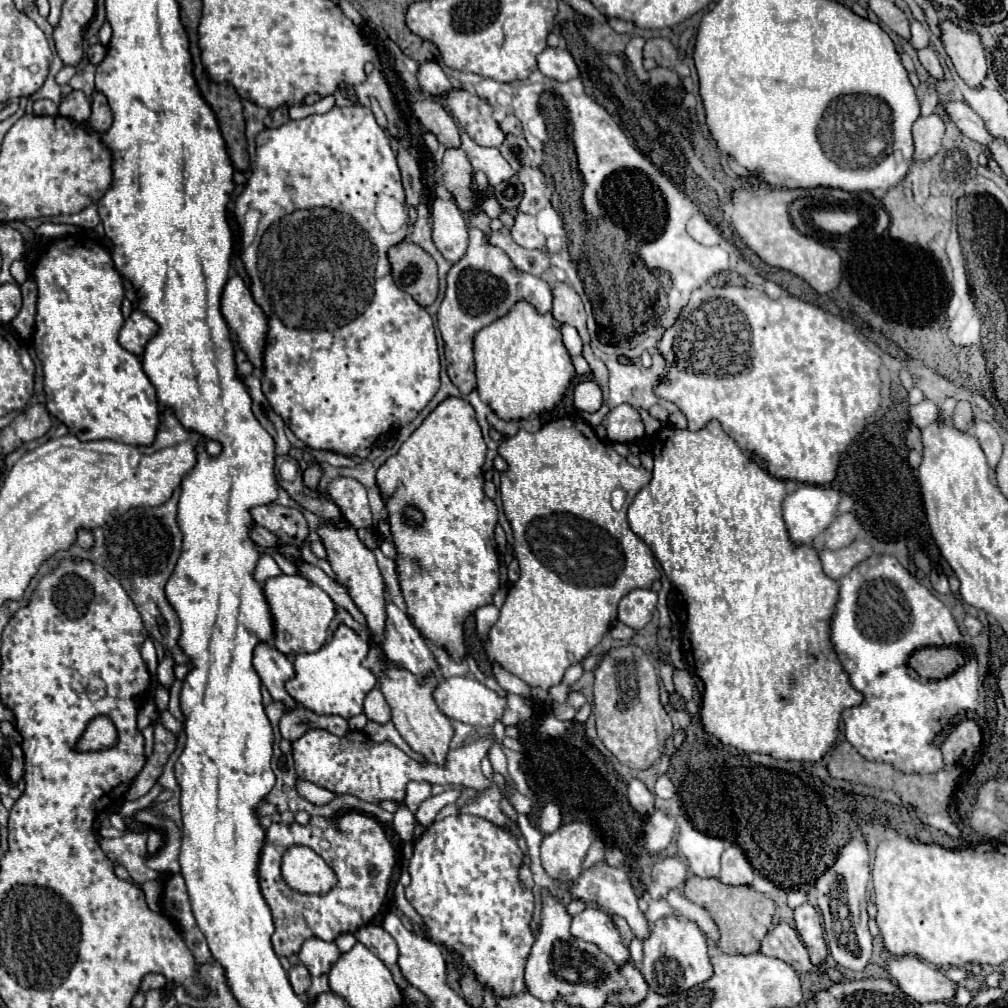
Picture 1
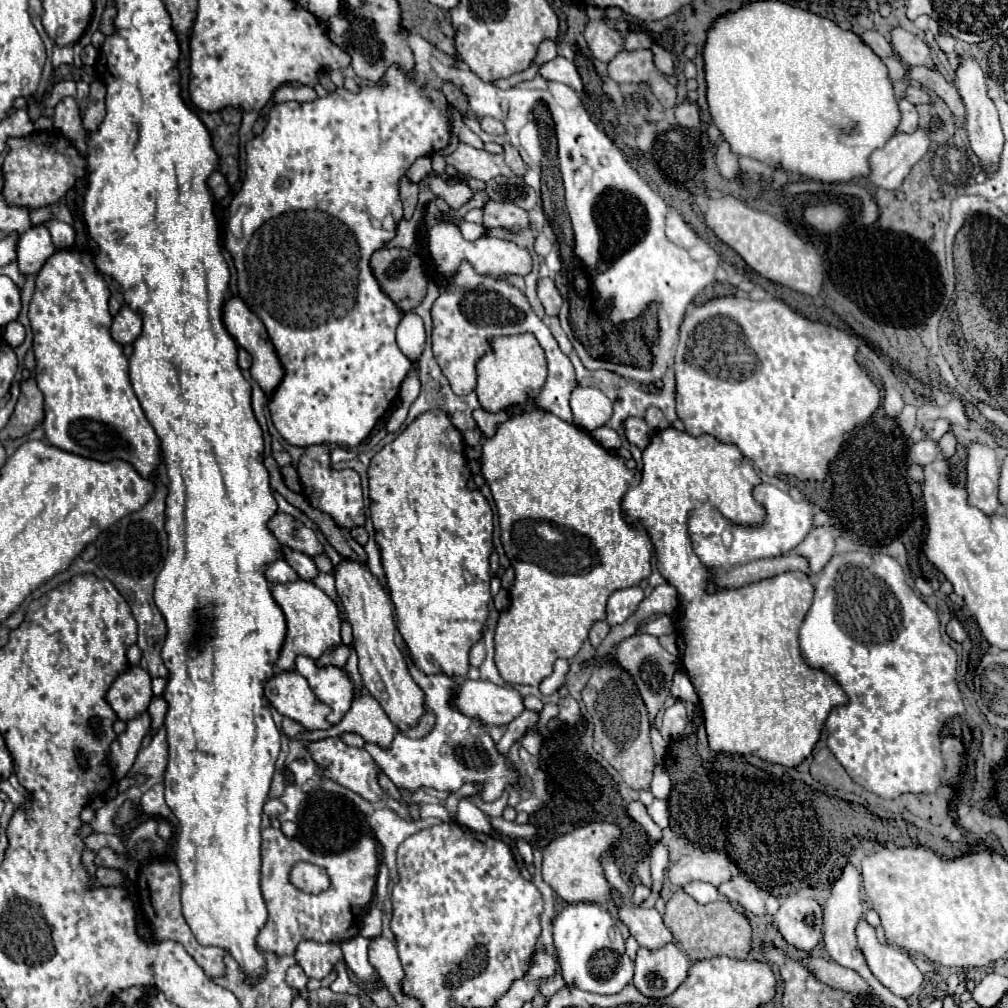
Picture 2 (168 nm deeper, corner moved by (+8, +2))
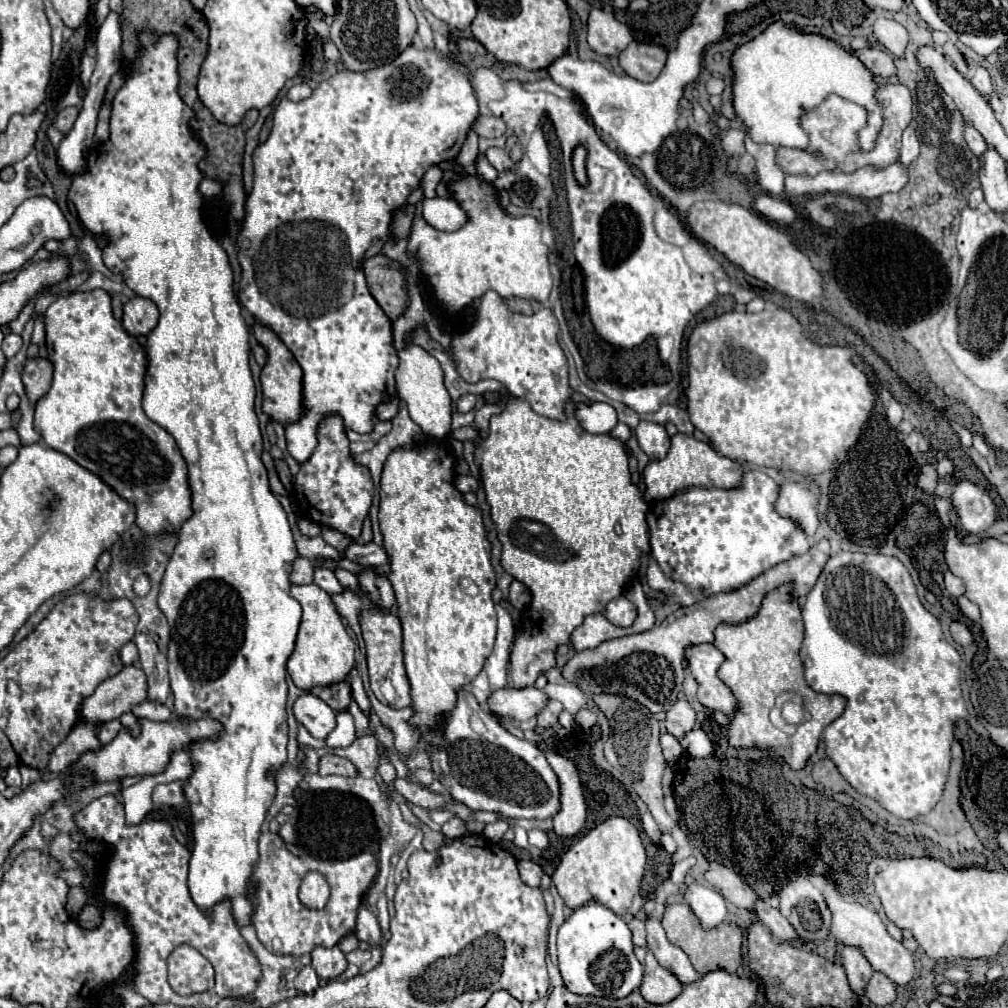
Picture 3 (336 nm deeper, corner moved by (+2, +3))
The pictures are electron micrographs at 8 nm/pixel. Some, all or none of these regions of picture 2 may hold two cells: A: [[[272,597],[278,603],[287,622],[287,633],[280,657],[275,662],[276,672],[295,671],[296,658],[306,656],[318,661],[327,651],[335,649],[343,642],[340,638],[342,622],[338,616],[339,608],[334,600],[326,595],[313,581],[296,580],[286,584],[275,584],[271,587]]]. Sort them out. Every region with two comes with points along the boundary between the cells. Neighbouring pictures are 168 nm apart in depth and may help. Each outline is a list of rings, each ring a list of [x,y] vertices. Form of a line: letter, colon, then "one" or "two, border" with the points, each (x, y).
A: one

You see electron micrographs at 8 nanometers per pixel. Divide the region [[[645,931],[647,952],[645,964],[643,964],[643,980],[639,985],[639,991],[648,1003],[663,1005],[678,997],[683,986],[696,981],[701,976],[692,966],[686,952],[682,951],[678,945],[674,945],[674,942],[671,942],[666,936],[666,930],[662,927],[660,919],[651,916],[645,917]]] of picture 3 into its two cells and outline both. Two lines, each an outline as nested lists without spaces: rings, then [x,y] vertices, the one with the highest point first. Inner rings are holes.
[[[651,916],[645,917],[645,931],[647,950],[654,953],[654,957],[660,965],[666,966],[667,969],[671,969],[673,973],[677,974],[682,986],[701,977],[692,966],[686,952],[682,951],[678,945],[674,945],[674,942],[671,942],[666,936],[666,930],[662,927],[660,919]]]
[[[647,950],[643,966],[643,980],[639,991],[648,1003],[663,1005],[680,995],[683,986],[677,974],[660,965],[652,951]]]

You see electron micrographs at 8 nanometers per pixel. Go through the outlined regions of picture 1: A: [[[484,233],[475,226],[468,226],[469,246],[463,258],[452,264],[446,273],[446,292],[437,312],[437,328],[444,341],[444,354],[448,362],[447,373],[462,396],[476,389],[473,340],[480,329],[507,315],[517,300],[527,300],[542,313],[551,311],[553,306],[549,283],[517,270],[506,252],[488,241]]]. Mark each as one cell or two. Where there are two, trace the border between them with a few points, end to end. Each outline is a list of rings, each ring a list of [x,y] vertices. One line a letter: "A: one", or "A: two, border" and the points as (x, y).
A: one

